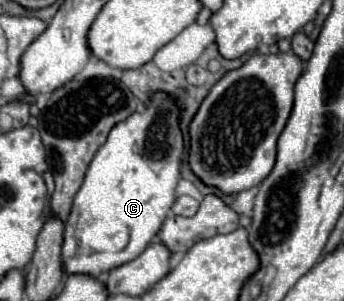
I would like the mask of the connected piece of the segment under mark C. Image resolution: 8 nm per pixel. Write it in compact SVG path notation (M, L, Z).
M153 94L151 104L143 114L131 114L127 122L119 122L111 132L107 142L97 150L91 160L85 182L73 200L71 214L65 222L63 234L63 272L71 274L87 274L97 278L105 270L119 268L133 258L137 258L147 244L159 232L167 210L175 202L175 186L179 180L179 164L183 154L183 136L179 130L179 108L169 94Z

